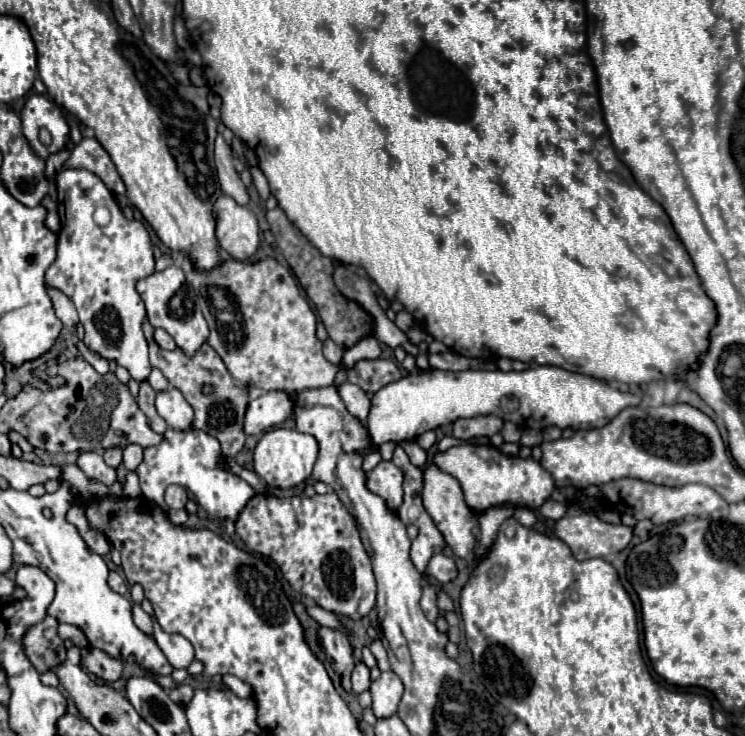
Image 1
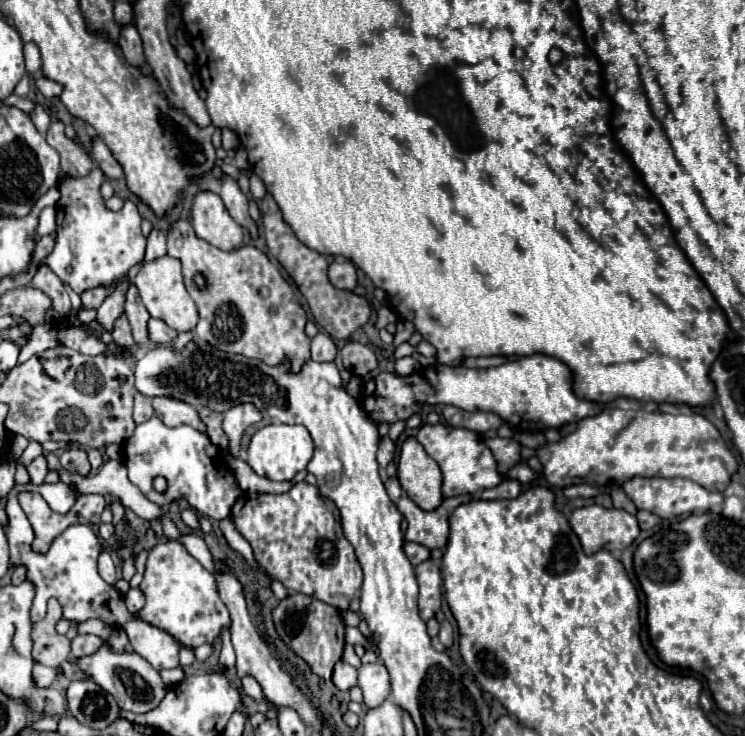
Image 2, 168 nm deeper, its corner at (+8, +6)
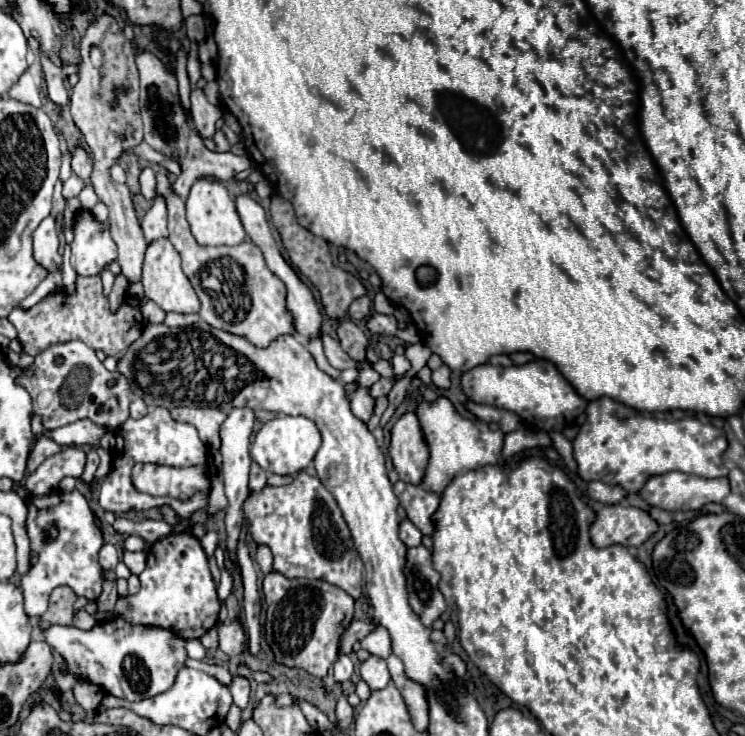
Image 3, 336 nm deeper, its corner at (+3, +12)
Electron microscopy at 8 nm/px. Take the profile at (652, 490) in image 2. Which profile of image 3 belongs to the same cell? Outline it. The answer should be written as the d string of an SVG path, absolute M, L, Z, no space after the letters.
M668 472L652 476L640 490L640 496L650 502L650 506L670 512L686 512L696 510L708 502L722 502L728 492L728 478L708 480L692 474Z

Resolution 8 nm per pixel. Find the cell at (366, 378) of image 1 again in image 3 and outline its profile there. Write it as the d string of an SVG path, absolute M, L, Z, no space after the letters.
M340 320L336 332L338 332L338 340L340 340L344 352L350 358L354 358L354 360L364 360L366 358L368 338L358 324L354 324L350 320Z

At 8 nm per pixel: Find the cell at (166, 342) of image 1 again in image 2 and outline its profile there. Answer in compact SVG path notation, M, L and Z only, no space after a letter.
M151 318L149 320L149 338L157 344L167 344L171 340L177 338L177 332L173 328L169 328L163 320L155 320Z

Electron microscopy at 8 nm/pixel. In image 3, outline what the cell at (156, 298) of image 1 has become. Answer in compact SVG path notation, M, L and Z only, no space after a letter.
M158 238L148 244L142 266L142 284L144 284L144 296L156 302L166 312L190 314L200 310L200 300L196 300L196 292L192 284L188 284L188 278L180 268L180 254L172 248L168 238Z

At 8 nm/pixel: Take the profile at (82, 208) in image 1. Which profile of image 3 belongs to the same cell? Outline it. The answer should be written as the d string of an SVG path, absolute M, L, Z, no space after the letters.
M82 210L76 218L70 264L80 276L100 274L106 264L118 258L108 224L98 222L90 212Z

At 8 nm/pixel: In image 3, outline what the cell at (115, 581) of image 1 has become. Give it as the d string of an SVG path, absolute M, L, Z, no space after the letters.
M104 544L100 548L100 566L102 568L116 568L116 564L118 564L116 548L112 544Z

